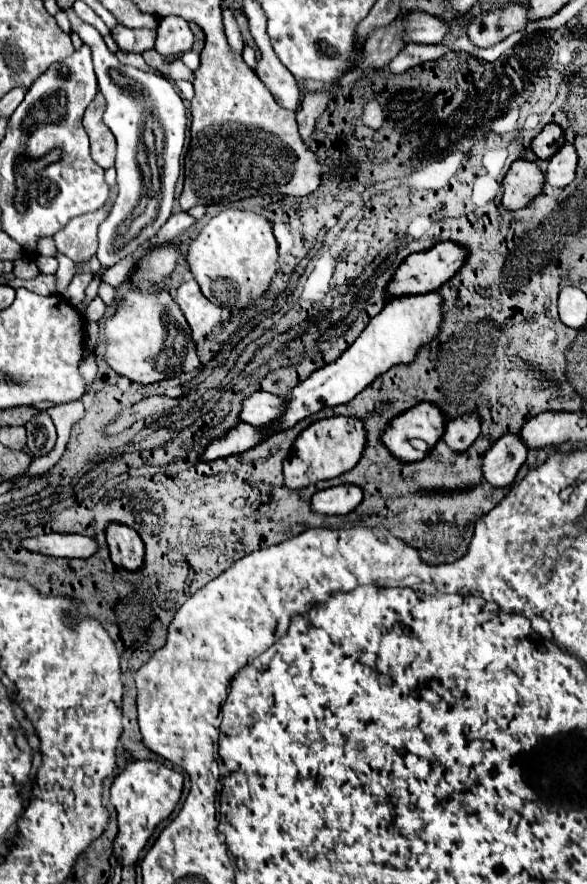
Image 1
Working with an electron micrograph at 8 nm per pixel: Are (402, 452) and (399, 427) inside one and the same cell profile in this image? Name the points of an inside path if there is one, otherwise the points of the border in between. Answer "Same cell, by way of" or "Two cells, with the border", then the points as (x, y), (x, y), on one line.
Same cell, by way of (401, 451)

